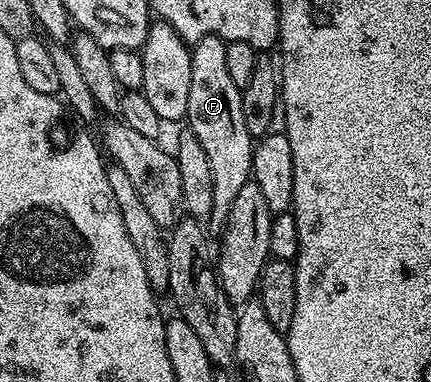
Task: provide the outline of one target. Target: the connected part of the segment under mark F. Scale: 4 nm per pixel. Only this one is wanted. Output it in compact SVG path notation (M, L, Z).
M209 35L193 44L190 52L192 86L188 92L185 122L189 131L196 133L196 141L200 141L204 153L208 153L208 165L212 169L212 213L208 220L211 232L221 232L225 228L240 188L252 179L250 166L254 143L248 133L248 125L244 125L241 90L228 74L224 58L226 44L220 36Z

